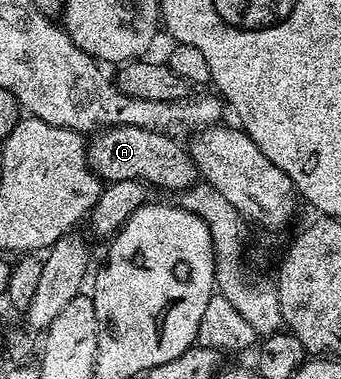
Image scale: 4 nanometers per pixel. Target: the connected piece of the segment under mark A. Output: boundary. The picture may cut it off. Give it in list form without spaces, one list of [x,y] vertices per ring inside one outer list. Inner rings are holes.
[[[129,125],[107,126],[91,138],[88,163],[101,180],[111,184],[143,180],[179,193],[196,185],[200,176],[191,152],[164,133],[167,132]]]

